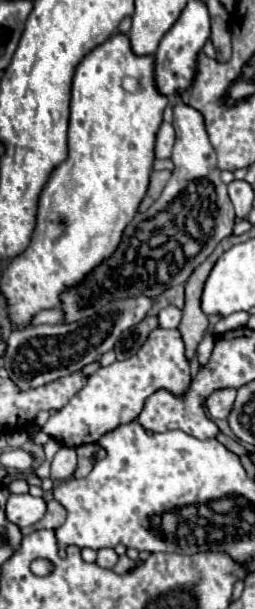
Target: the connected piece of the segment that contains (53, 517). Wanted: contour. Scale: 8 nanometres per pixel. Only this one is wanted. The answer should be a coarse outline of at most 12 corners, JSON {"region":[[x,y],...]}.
{"region":[[57,500],[47,502],[47,514],[33,528],[55,530],[67,518]]}

